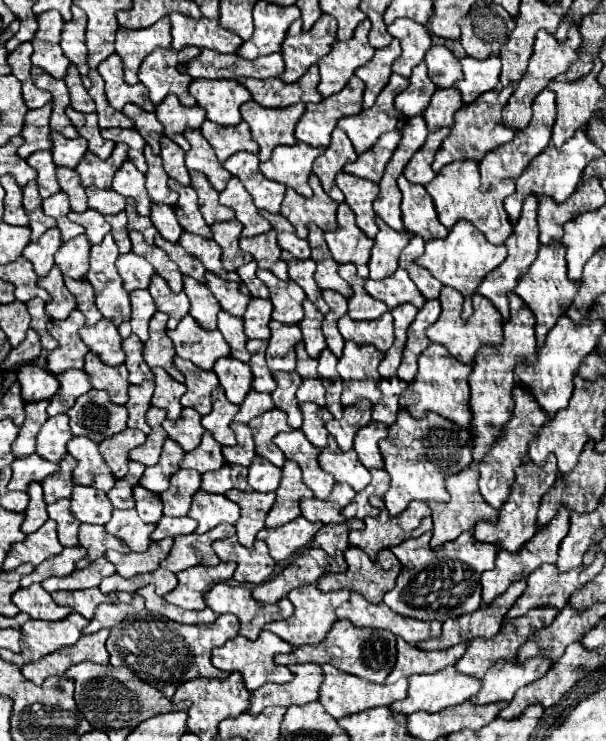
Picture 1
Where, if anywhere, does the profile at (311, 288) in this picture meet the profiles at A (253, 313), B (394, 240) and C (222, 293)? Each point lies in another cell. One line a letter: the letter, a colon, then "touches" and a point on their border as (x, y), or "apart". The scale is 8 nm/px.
A: apart
B: apart
C: apart

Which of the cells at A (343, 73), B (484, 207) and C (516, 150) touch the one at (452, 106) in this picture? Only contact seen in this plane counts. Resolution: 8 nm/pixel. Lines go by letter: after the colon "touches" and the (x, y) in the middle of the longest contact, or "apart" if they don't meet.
A: apart
B: apart
C: apart

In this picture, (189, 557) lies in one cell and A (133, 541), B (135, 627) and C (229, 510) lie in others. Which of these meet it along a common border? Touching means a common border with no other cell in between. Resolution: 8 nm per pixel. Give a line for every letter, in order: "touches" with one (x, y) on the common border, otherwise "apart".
A: apart
B: apart
C: touches (207, 531)

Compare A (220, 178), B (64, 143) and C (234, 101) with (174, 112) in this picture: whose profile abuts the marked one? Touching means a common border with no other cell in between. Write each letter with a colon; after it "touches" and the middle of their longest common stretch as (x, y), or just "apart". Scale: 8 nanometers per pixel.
A: touches (186, 138)
B: apart
C: touches (203, 108)

